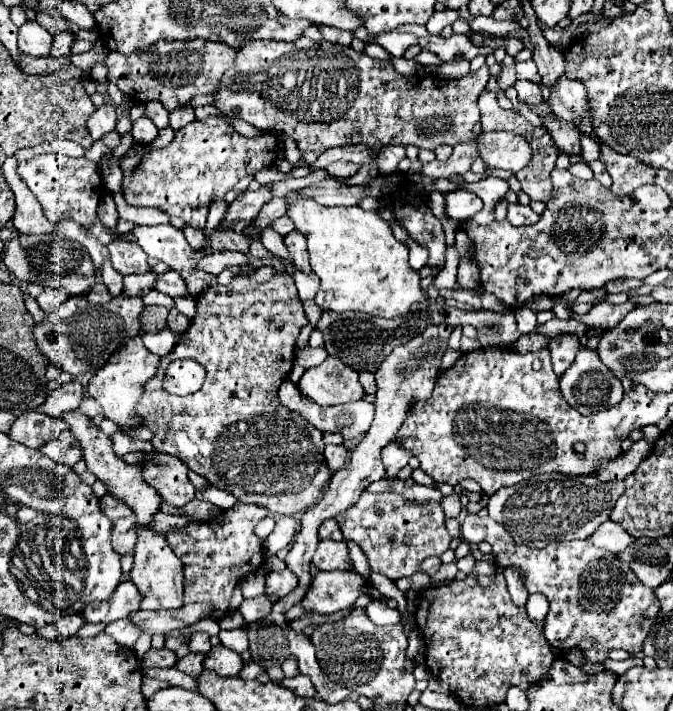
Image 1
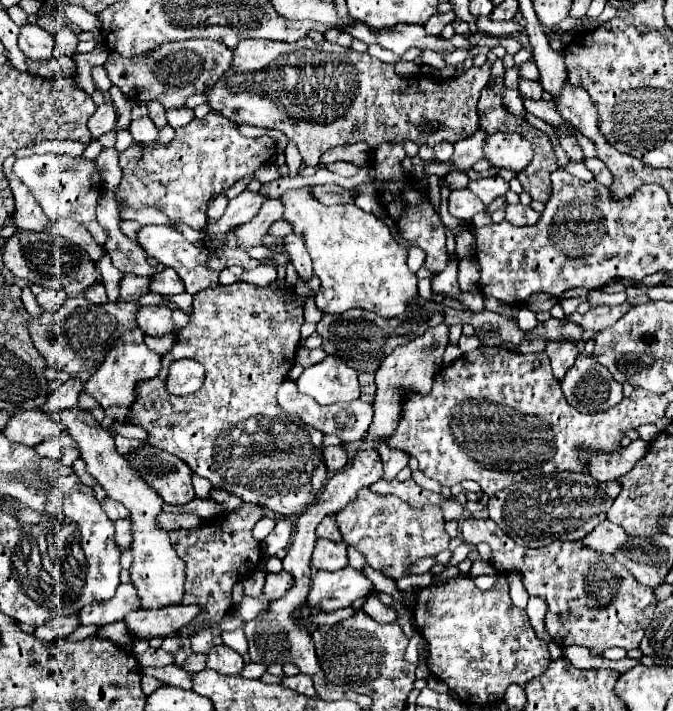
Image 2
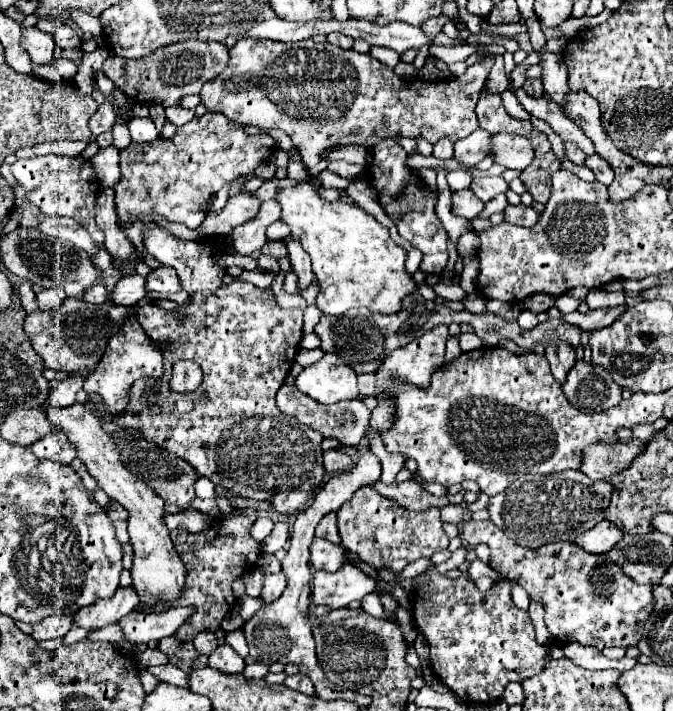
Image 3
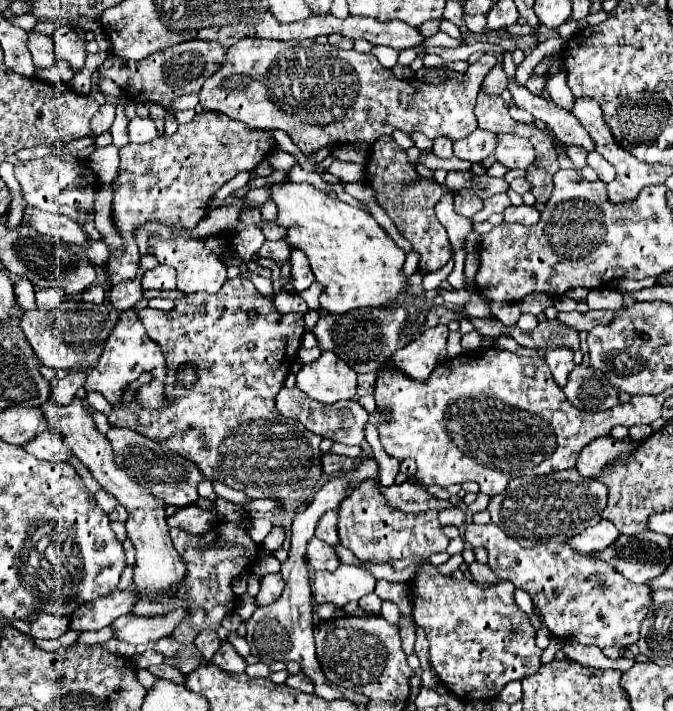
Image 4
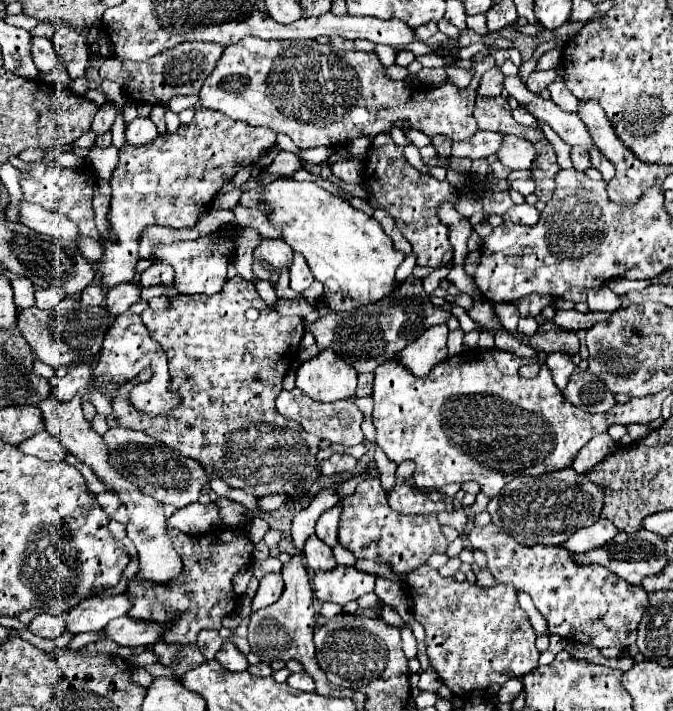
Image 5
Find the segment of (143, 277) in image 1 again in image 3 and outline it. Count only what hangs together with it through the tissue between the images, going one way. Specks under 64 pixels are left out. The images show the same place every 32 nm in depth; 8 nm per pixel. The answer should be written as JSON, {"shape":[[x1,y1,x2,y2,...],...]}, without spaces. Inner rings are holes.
{"shape":[[124,276,120,278,120,282,116,284,114,292,112,292,112,304,116,306,126,306,132,308,138,304,138,300,142,300,146,296,146,288,144,288,144,278,142,276]]}

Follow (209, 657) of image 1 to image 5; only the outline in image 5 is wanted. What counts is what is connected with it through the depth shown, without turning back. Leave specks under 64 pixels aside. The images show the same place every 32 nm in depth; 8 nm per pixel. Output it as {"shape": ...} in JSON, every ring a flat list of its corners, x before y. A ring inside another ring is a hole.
{"shape":[[224,642,224,646,216,654,216,660,224,668,228,668,230,672,242,672,242,670,248,670,248,666,250,666,248,660,246,660,246,656,232,642]]}

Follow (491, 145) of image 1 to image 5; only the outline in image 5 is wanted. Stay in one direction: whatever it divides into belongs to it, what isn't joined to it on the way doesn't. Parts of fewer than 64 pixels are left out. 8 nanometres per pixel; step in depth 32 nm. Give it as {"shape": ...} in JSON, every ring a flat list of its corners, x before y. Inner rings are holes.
{"shape":[[504,136,504,144,496,156,510,170,524,170,532,168,536,148,532,148,532,142,524,140,522,136]]}

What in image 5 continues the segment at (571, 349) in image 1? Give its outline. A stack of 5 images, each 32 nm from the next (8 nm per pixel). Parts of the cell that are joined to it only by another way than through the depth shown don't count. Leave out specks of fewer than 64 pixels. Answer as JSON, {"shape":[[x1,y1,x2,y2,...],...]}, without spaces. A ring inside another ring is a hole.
{"shape":[[552,352,548,354,548,360,546,360,550,372,552,372,552,378,554,378,554,384,564,390,566,384,570,382,570,376,574,372,574,362,570,360,570,354,564,354,564,352]]}

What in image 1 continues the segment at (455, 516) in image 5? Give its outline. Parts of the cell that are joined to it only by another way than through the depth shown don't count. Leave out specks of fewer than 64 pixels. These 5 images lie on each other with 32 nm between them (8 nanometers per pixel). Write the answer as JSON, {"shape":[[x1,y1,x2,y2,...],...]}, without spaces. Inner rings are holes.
{"shape":[[458,494,446,496,440,504,442,504,442,510,444,510,446,518,458,518,460,512,462,512,462,504,460,504,460,496]]}

